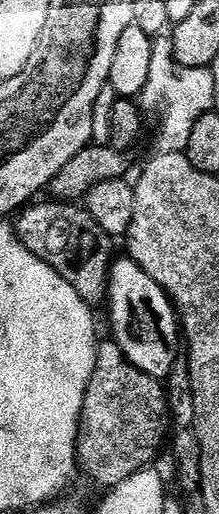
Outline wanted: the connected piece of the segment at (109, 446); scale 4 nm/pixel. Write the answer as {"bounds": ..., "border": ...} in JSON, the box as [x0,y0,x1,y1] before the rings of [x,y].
{"bounds":[77,341,170,488],"border":[[[102,341],[97,347],[97,367],[87,386],[81,409],[81,429],[77,438],[77,461],[80,469],[86,470],[97,486],[120,488],[128,478],[154,465],[153,461],[156,460],[161,445],[164,442],[166,445],[170,430],[169,400],[164,385],[130,364],[116,342]]]}

